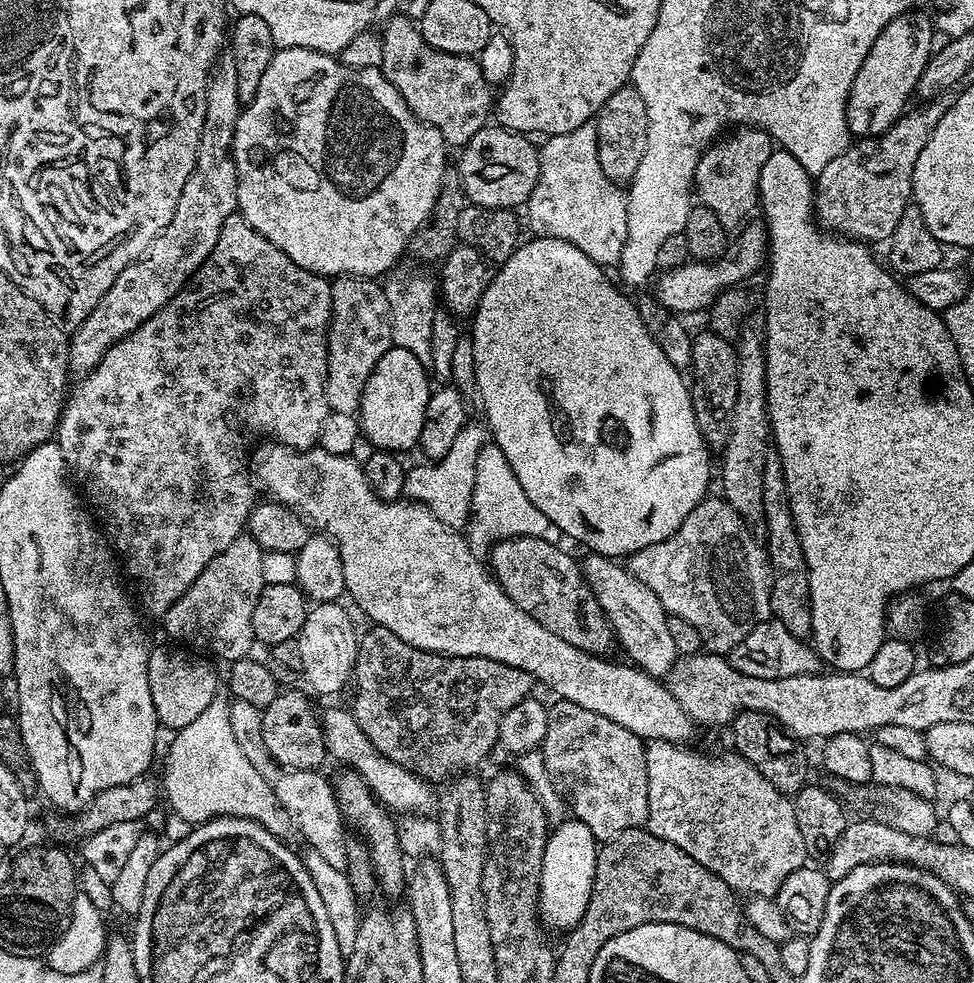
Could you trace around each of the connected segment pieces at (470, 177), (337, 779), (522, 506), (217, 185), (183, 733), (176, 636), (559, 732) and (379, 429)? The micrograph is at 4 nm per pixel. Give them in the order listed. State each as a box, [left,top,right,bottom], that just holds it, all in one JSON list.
[[459,126,540,210],[331,770,406,897],[466,442,562,557],[68,54,242,374],[162,699,293,838],[162,534,265,661],[542,699,648,842],[358,346,430,454]]

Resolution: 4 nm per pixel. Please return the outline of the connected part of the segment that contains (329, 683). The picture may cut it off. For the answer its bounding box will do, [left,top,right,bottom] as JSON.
[297,601,359,696]

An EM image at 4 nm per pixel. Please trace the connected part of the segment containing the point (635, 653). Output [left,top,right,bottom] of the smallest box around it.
[582,554,678,677]

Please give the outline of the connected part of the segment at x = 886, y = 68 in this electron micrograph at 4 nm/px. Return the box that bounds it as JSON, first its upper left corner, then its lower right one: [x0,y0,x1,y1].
[848,10,933,137]

